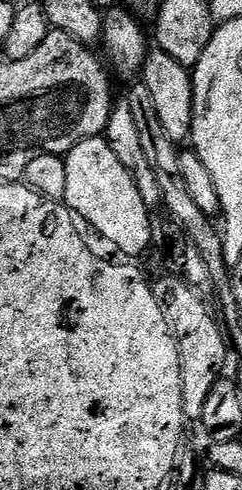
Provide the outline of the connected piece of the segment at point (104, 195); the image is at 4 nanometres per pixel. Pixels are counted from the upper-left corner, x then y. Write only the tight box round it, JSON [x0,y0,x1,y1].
[63,136,153,257]

